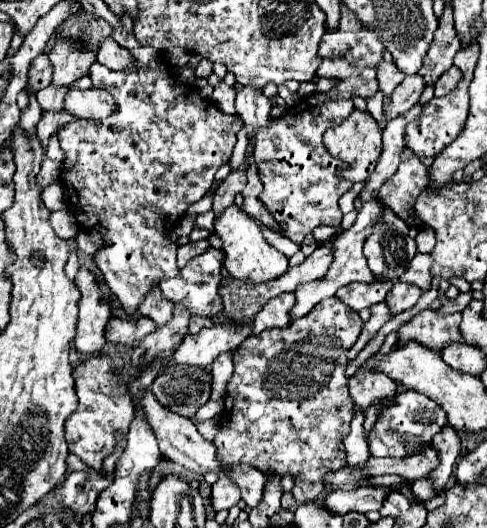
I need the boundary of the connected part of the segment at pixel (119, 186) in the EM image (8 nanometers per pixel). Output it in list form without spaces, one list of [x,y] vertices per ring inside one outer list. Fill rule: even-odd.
[[[122,17],[122,29],[114,31],[114,41],[130,49],[136,55],[138,71],[134,73],[114,73],[104,65],[95,62],[90,67],[90,79],[96,87],[106,89],[116,99],[116,119],[93,122],[77,119],[64,126],[58,133],[60,145],[66,151],[60,177],[70,199],[70,211],[78,219],[80,227],[98,231],[106,241],[106,247],[100,249],[94,259],[98,269],[104,273],[104,279],[112,293],[120,299],[124,311],[130,317],[138,315],[140,303],[164,279],[174,277],[180,269],[176,265],[176,243],[168,239],[168,231],[174,229],[186,209],[202,199],[212,187],[214,173],[230,159],[236,145],[236,135],[242,129],[242,119],[238,115],[224,115],[216,105],[208,105],[200,97],[190,97],[190,89],[182,85],[168,71],[168,63],[160,51],[154,47],[144,47],[136,41],[132,23],[128,17]]]

